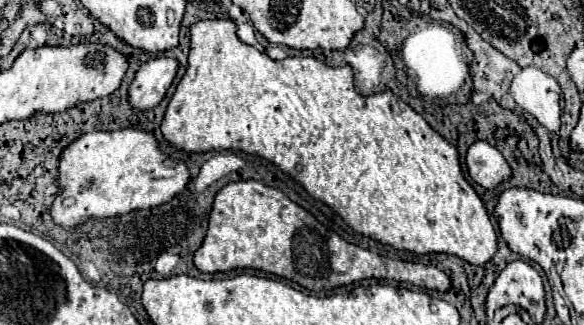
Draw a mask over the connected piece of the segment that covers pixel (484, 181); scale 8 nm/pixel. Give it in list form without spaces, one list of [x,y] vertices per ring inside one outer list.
[[[475,142],[467,152],[469,176],[483,188],[499,186],[503,180],[511,178],[511,166],[505,162],[503,154],[487,142]]]

